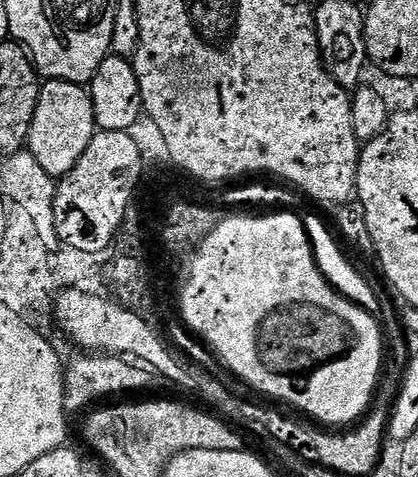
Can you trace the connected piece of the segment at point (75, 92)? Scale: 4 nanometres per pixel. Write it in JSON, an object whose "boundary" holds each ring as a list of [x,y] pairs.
{"boundary":[[[48,80],[42,83],[27,150],[47,170],[47,174],[54,178],[66,176],[75,162],[83,158],[83,150],[87,150],[96,131],[98,127],[93,117],[93,103],[82,85],[66,80]]]}

